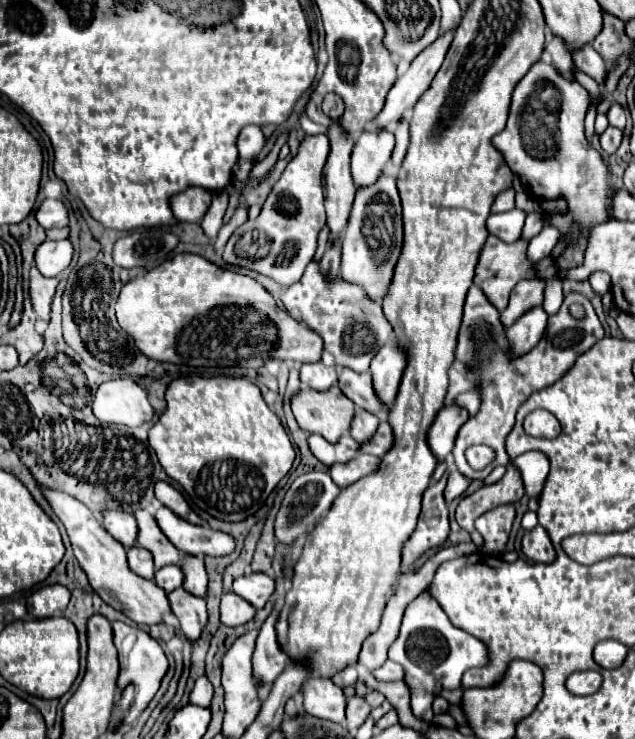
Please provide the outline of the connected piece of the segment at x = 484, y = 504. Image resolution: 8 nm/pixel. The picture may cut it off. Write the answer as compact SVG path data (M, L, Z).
M514 465L506 467L506 475L494 483L494 485L484 485L482 489L478 489L472 495L466 495L456 509L456 521L462 529L470 531L472 541L476 545L476 549L482 549L484 541L482 535L476 533L474 529L474 521L476 517L480 517L482 513L496 509L498 505L508 505L508 503L516 503L522 499L524 495L524 485L522 485L522 477L518 473L518 469Z

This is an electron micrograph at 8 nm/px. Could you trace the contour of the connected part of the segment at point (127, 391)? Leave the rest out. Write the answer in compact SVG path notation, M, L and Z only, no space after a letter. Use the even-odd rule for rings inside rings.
M132 377L102 383L94 395L92 413L104 427L140 427L154 417L146 387Z

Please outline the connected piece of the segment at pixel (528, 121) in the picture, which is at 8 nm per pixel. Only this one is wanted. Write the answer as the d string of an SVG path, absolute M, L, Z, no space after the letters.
M538 61L530 67L530 71L516 85L514 95L512 95L508 123L504 131L492 139L494 147L502 151L512 173L528 181L526 187L532 197L540 201L558 201L558 199L566 201L564 213L548 215L548 223L552 227L558 227L560 239L566 239L566 235L572 235L576 229L590 231L592 227L608 221L612 215L614 189L610 183L610 167L584 135L584 115L586 115L588 105L590 105L590 95L580 83L560 77L558 71L550 63Z

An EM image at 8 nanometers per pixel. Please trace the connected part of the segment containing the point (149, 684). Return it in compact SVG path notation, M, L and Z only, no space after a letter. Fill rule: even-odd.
M114 621L112 629L116 633L116 649L118 649L118 659L120 659L120 675L118 675L118 689L122 691L126 685L134 683L136 685L136 697L134 703L130 707L130 711L124 717L124 723L134 721L148 705L148 701L154 697L154 693L160 687L162 677L168 671L168 659L162 651L162 647L158 645L156 639L152 639L144 629L136 627L136 625L126 625L122 621Z

